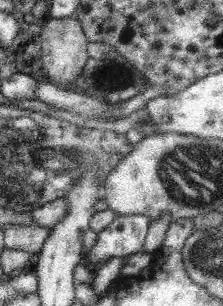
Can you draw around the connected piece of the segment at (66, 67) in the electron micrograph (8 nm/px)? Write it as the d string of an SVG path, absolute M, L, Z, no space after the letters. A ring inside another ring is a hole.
M73 16L67 18L51 19L46 17L46 23L39 33L39 46L41 46L41 66L49 83L58 87L73 82L75 74L81 72L87 60L88 40L85 38L80 22Z

